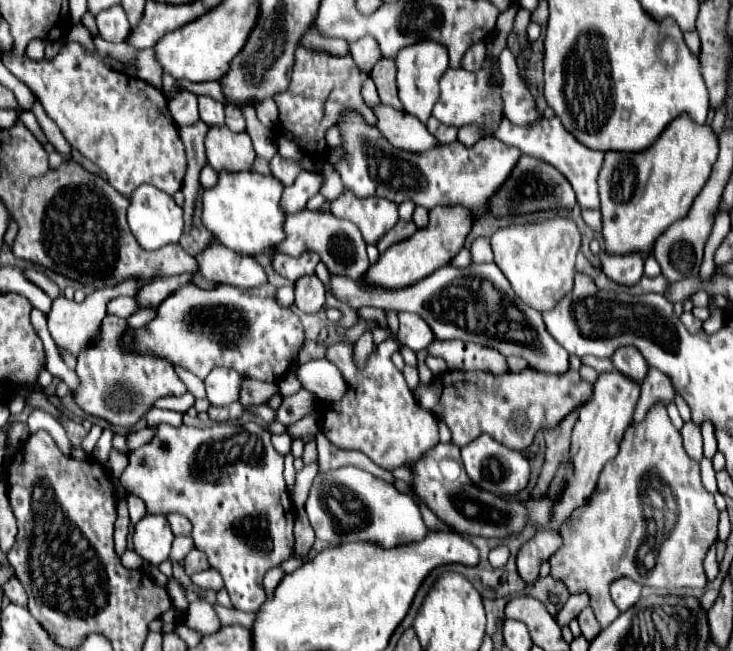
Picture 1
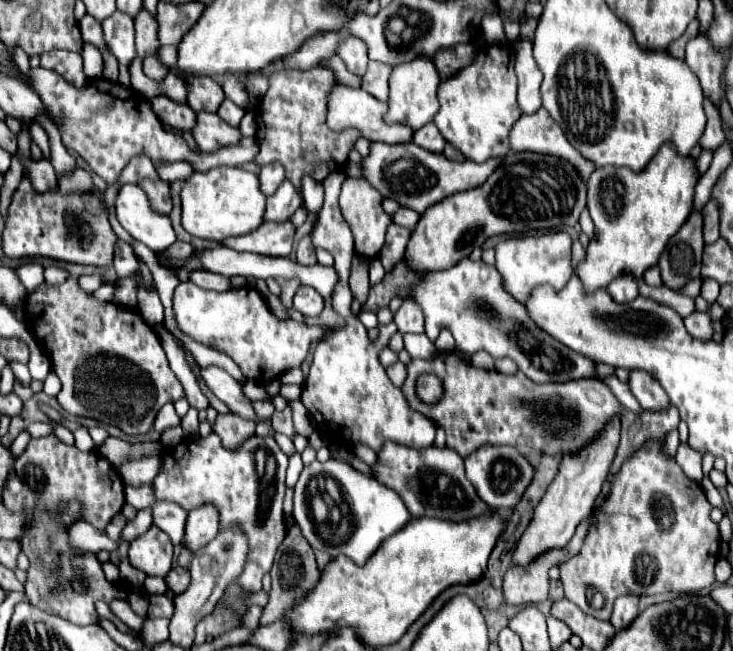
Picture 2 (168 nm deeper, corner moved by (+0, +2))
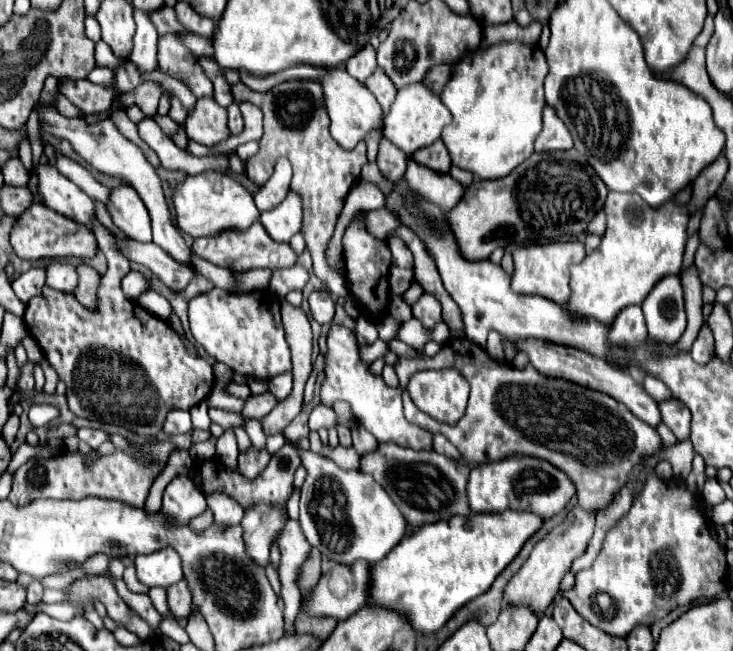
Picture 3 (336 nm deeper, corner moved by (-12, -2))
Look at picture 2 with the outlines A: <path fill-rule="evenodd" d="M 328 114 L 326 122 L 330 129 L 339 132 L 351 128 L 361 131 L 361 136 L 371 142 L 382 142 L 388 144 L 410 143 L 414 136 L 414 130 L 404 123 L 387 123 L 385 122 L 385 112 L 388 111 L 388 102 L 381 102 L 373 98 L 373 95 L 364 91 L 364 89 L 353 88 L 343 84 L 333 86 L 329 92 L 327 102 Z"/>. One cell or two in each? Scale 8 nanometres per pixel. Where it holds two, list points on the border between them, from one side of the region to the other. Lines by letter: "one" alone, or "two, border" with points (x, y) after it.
A: one

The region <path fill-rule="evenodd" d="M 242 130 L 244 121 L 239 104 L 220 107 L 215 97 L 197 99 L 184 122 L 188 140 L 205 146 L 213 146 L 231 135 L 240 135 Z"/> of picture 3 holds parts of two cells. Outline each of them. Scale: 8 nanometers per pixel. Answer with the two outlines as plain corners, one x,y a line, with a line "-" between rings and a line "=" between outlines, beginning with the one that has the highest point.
215,97
197,99
192,111
188,112
184,131
188,140
205,146
228,139
227,108
220,107
=
239,104
230,105
227,108
227,124
230,136
240,135
242,130
244,130
244,121

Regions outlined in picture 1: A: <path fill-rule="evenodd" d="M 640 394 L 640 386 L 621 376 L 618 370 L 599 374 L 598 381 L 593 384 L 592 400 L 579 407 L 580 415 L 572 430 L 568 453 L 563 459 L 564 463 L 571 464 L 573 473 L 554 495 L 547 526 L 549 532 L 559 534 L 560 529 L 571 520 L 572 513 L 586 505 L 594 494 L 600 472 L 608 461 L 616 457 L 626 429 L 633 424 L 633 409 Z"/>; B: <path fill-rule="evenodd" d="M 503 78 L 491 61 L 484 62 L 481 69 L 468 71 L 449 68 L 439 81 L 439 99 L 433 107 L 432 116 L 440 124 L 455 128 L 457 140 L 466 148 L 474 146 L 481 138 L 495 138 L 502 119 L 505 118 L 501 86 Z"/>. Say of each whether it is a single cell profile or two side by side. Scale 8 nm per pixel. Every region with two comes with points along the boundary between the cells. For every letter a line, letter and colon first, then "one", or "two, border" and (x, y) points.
A: one
B: two, border (457, 130), (461, 126), (475, 124), (480, 130), (481, 137)

